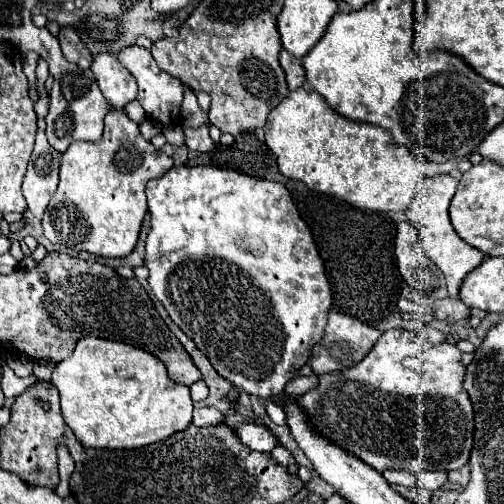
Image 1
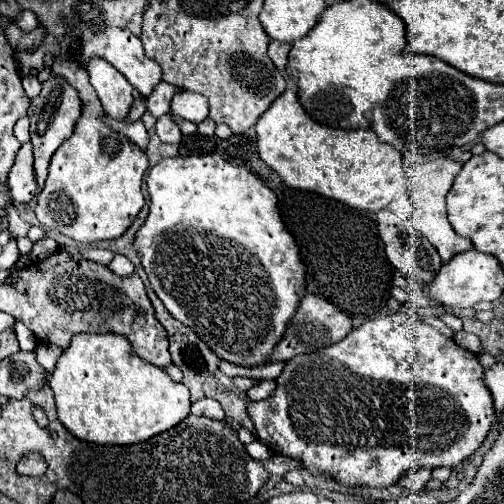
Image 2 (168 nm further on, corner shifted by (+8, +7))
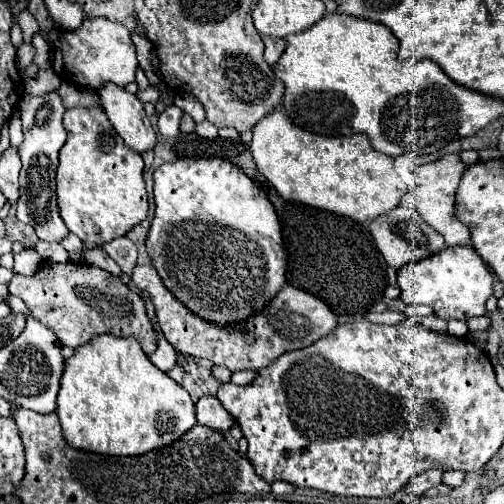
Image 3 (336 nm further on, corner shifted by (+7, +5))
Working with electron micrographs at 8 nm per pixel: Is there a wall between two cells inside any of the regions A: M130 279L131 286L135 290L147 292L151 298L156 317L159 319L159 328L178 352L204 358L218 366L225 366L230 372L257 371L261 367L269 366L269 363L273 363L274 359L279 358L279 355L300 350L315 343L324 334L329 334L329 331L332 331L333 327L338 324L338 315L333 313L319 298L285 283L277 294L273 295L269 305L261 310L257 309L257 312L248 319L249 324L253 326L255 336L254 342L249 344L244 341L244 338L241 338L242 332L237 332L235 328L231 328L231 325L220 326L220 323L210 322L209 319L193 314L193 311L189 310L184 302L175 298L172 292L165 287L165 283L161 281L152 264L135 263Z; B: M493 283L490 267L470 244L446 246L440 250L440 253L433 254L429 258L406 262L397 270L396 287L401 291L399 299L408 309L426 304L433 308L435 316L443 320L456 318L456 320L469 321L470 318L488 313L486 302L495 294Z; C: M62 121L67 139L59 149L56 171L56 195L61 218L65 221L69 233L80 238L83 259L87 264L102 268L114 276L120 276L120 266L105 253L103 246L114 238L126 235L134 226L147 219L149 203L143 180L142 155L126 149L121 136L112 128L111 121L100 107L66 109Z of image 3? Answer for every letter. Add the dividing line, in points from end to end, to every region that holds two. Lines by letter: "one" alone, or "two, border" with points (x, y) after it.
A: one
B: one
C: one

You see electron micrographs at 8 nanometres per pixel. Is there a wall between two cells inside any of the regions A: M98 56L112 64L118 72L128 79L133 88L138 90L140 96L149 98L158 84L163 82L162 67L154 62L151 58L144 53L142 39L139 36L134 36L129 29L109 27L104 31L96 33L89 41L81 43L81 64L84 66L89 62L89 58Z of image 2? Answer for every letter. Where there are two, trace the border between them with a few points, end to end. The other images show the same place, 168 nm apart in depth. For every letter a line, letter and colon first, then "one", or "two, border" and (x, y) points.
A: one

